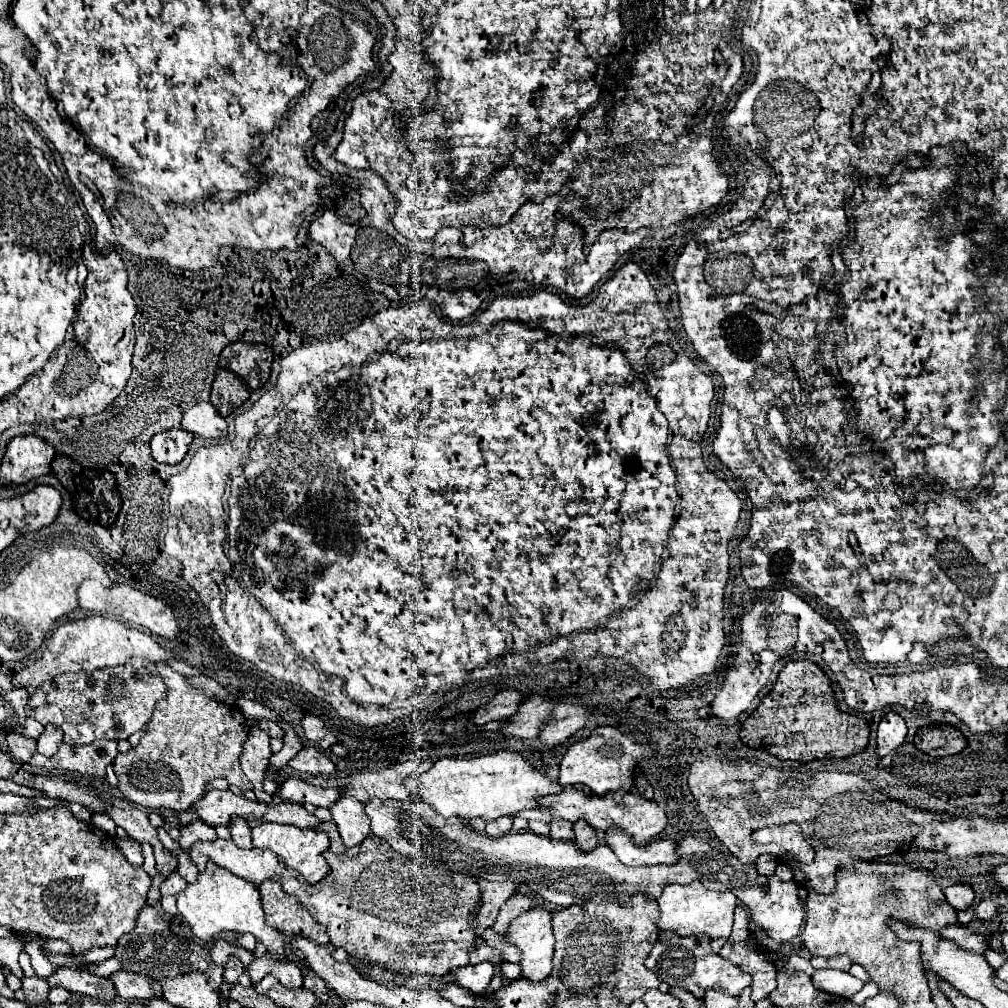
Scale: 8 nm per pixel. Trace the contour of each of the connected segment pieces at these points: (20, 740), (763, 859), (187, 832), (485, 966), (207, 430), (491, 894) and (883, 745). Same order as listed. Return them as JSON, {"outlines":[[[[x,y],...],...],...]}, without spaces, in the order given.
{"outlines":[[[[10,732],[6,736],[6,742],[8,742],[8,752],[20,762],[30,762],[32,754],[36,752],[36,740],[32,740],[32,738]]],[[[762,854],[756,858],[756,868],[762,876],[772,876],[776,866],[778,866],[778,858],[772,854]]],[[[200,820],[192,822],[192,824],[184,826],[184,828],[180,828],[180,840],[178,840],[178,844],[180,844],[182,850],[190,850],[190,846],[194,842],[200,842],[200,840],[216,840],[214,828],[210,828],[208,824],[204,824]]],[[[480,962],[476,966],[456,968],[454,974],[456,974],[456,984],[476,994],[482,994],[494,976],[494,966],[490,962]]],[[[200,402],[186,410],[182,418],[182,428],[200,438],[224,438],[228,434],[226,420],[210,402]]],[[[488,882],[484,892],[482,892],[482,900],[480,900],[480,908],[476,914],[476,928],[490,928],[498,916],[500,906],[514,894],[516,884],[512,882]]],[[[888,712],[878,724],[878,756],[888,756],[906,738],[906,722],[896,714]]]]}

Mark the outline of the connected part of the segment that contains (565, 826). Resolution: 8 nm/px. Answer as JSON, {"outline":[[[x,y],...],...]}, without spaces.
{"outline":[[[564,820],[552,822],[552,832],[550,832],[550,838],[554,838],[554,840],[572,840],[572,838],[574,838],[572,824],[570,824],[570,822],[564,822]]]}

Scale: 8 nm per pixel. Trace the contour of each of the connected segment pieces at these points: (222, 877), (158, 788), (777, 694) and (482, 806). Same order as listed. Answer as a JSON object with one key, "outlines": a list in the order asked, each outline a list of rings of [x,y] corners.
{"outlines":[[[[208,862],[206,870],[198,874],[196,884],[188,884],[184,892],[176,896],[178,910],[184,916],[184,920],[190,924],[194,936],[198,936],[204,942],[212,942],[224,934],[252,934],[258,942],[262,942],[268,950],[268,954],[274,960],[286,960],[284,954],[284,936],[266,924],[266,914],[262,910],[260,894],[252,882],[246,882],[244,878],[236,878],[232,872]]],[[[164,662],[156,664],[168,696],[154,706],[152,720],[144,728],[140,744],[114,760],[120,794],[138,806],[154,810],[188,810],[204,796],[204,786],[214,778],[224,778],[232,786],[250,790],[238,756],[248,738],[246,720],[236,706],[206,698],[190,690],[186,678],[170,670]]],[[[808,660],[788,662],[766,698],[778,698],[778,756],[784,756],[784,760],[810,762],[820,758],[846,758],[864,748],[858,746],[854,738],[868,740],[870,736],[864,718],[838,710],[828,676]]],[[[500,750],[496,754],[480,756],[480,758],[440,758],[436,764],[418,778],[406,778],[404,786],[408,786],[412,798],[424,800],[432,806],[440,816],[460,816],[460,818],[484,818],[496,820],[500,816],[514,816],[522,810],[536,808],[534,798],[546,794],[562,792],[560,784],[552,784],[542,772],[532,768],[520,754]]]]}

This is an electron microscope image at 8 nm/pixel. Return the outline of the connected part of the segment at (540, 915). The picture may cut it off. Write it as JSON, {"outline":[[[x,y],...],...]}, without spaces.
{"outline":[[[532,908],[510,922],[504,938],[520,950],[522,976],[538,982],[552,972],[554,936],[552,916],[544,908]]]}

